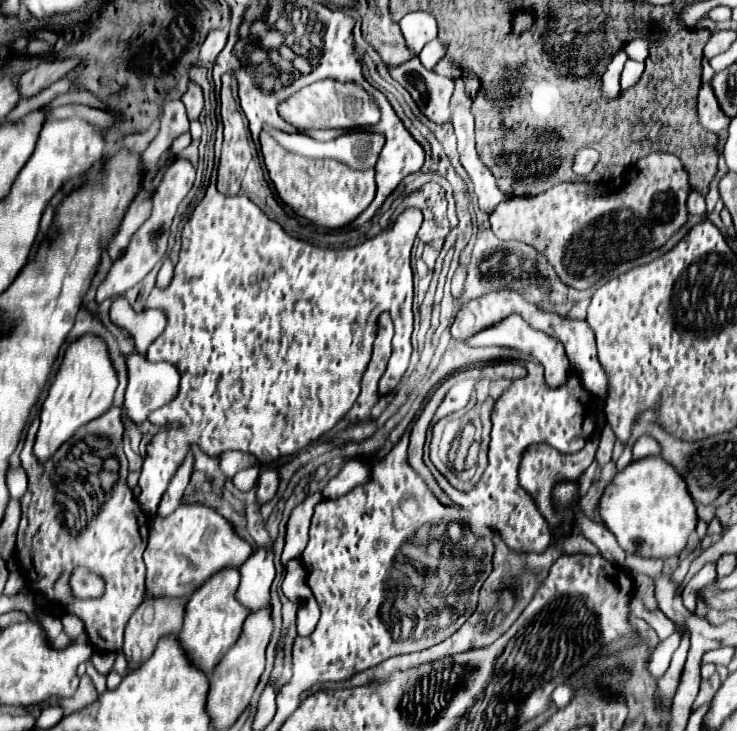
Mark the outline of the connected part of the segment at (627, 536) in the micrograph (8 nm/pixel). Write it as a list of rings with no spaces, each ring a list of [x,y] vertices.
[[[646,457],[640,461],[632,461],[624,471],[616,473],[612,483],[606,485],[600,497],[600,517],[606,523],[606,527],[614,533],[618,545],[626,553],[638,557],[654,557],[654,559],[666,559],[678,555],[686,547],[688,537],[698,523],[696,503],[694,499],[690,499],[684,479],[662,457]]]

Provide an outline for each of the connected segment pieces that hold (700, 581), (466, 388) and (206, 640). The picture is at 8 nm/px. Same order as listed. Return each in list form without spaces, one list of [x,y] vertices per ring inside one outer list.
[[[706,563],[694,577],[692,581],[686,585],[684,593],[682,593],[682,599],[684,599],[684,605],[688,607],[688,610],[694,614],[696,609],[696,595],[708,587],[710,583],[714,583],[718,579],[718,573],[716,573],[716,563]]]
[[[466,379],[466,381],[460,381],[458,385],[454,385],[454,387],[447,392],[443,402],[437,409],[429,429],[432,430],[433,426],[442,417],[464,408],[470,400],[472,391],[474,391],[474,385],[476,385],[474,379]]]
[[[222,569],[216,575],[212,575],[186,603],[184,627],[178,635],[178,641],[186,651],[186,657],[190,659],[190,663],[200,671],[204,671],[206,675],[212,673],[218,661],[236,643],[236,639],[242,633],[244,619],[248,617],[248,611],[234,597],[238,583],[240,583],[238,569]]]

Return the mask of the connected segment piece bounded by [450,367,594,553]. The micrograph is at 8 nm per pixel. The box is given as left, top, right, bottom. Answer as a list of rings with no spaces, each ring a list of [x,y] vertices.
[[[528,367],[528,375],[514,379],[510,387],[494,401],[488,466],[480,481],[468,493],[450,493],[450,497],[462,505],[462,513],[470,523],[482,523],[484,529],[496,529],[512,551],[532,553],[544,551],[550,545],[550,529],[546,519],[542,519],[532,495],[518,485],[516,475],[520,455],[530,443],[548,443],[560,453],[580,451],[594,431],[594,419],[588,419],[588,401],[584,401],[584,397],[584,389],[578,387],[578,377],[572,375],[564,385],[550,389],[544,381],[542,367]]]

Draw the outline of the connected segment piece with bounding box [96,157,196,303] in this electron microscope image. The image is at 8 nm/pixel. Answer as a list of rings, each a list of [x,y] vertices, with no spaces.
[[[178,157],[164,173],[162,177],[162,183],[158,185],[154,197],[152,197],[152,215],[140,225],[140,229],[130,237],[130,243],[124,251],[124,255],[120,259],[114,261],[108,277],[104,279],[104,283],[98,287],[98,293],[96,293],[96,301],[102,303],[106,297],[118,297],[122,295],[126,289],[134,287],[136,283],[140,283],[148,273],[150,269],[164,257],[166,253],[166,243],[168,243],[168,235],[170,235],[170,225],[172,225],[172,219],[176,215],[176,209],[180,205],[180,201],[186,197],[186,193],[190,191],[192,183],[194,183],[194,167],[188,159],[184,157]]]

